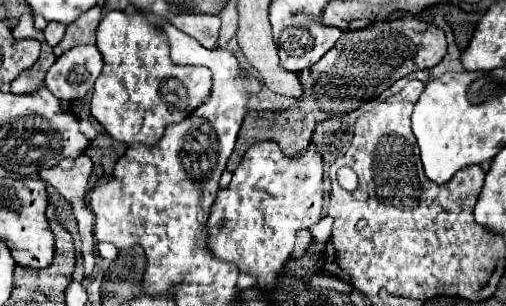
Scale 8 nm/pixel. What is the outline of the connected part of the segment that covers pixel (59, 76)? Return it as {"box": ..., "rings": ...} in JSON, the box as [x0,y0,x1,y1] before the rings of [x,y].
{"box":[45,45,103,101],"rings":[[[77,45],[65,51],[47,71],[45,87],[65,101],[85,97],[93,89],[103,67],[103,57],[95,45]]]}

